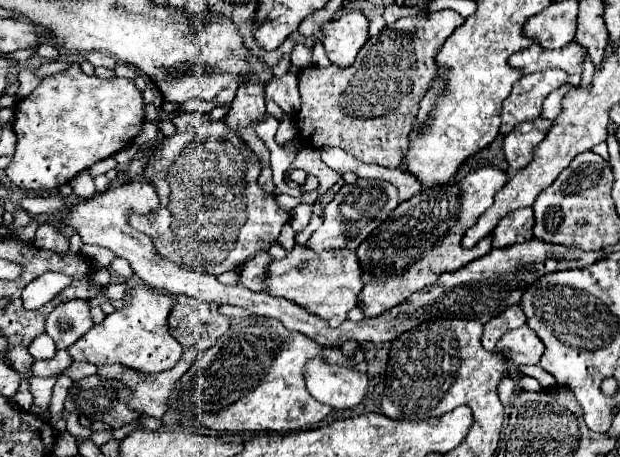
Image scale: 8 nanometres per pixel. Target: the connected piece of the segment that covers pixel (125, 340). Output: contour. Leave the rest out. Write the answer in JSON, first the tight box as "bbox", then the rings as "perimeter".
{"bbox":[68,285,182,373],"perimeter":[[[149,285],[131,288],[130,294],[128,305],[124,305],[116,313],[108,315],[100,325],[94,325],[82,339],[78,339],[72,347],[68,347],[68,353],[74,361],[88,361],[88,363],[98,365],[98,367],[120,363],[122,367],[128,367],[128,369],[134,369],[140,373],[160,373],[160,371],[174,367],[174,363],[182,355],[180,343],[176,343],[176,339],[168,333],[168,327],[166,327],[166,317],[170,313],[170,307],[174,305],[174,296],[156,295]]]}

